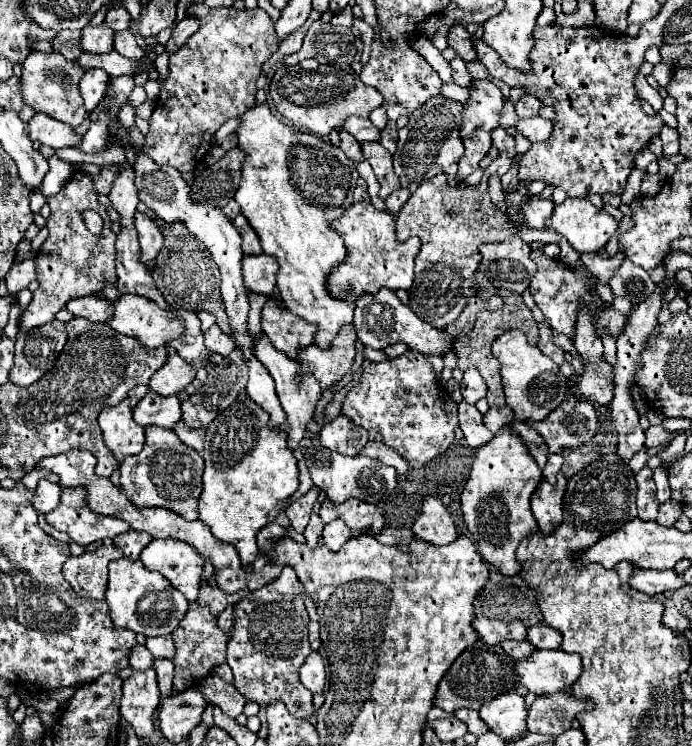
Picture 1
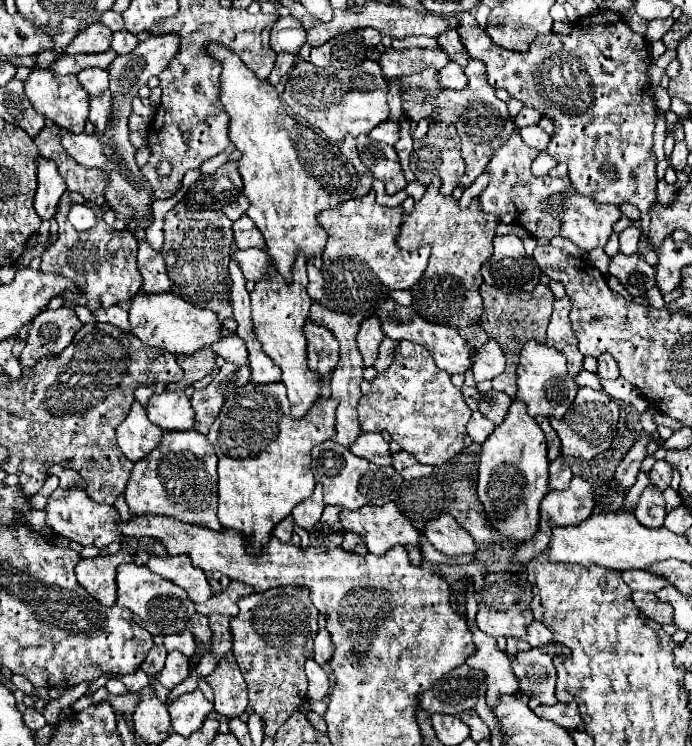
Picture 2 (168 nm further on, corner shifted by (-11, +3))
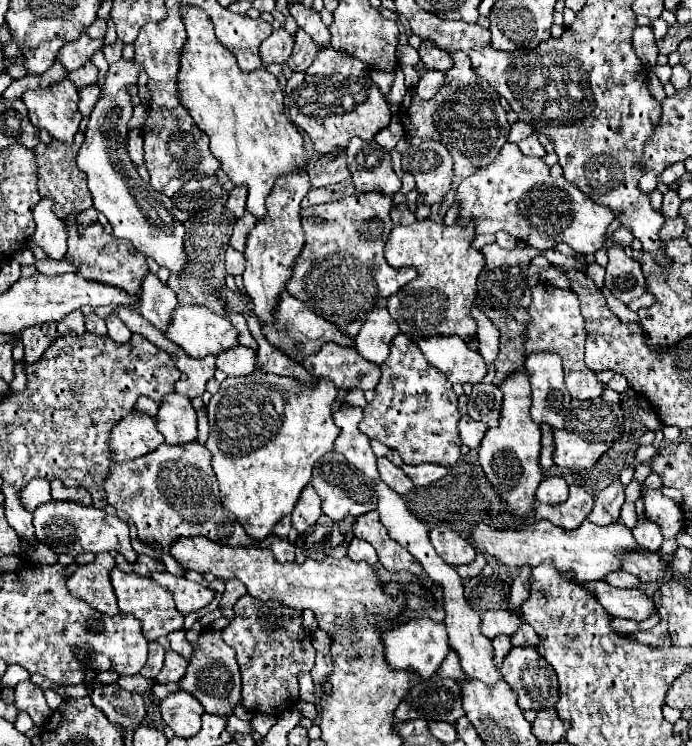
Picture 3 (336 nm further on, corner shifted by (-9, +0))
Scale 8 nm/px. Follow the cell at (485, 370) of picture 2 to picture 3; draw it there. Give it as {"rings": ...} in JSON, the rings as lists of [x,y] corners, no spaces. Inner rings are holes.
{"rings":[[[472,306],[470,314],[472,314],[472,318],[474,318],[476,324],[478,324],[478,332],[476,332],[476,338],[478,338],[478,342],[480,342],[478,352],[482,354],[484,362],[490,366],[490,364],[496,362],[496,358],[498,358],[498,354],[500,354],[500,332],[498,332],[498,328],[482,314],[482,310],[478,310],[476,306]]]}

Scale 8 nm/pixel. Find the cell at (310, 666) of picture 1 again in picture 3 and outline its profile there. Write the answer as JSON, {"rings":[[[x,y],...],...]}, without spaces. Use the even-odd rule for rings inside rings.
{"rings":[[[300,672],[298,682],[300,682],[300,700],[316,702],[316,690],[314,690],[314,682],[312,682],[310,672]]]}

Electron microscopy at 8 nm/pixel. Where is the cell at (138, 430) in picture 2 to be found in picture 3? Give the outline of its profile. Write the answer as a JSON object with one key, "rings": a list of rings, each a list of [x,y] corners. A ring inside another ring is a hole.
{"rings":[[[132,410],[124,416],[110,434],[116,462],[128,462],[156,450],[164,442],[164,436],[156,428],[156,420],[140,410]]]}

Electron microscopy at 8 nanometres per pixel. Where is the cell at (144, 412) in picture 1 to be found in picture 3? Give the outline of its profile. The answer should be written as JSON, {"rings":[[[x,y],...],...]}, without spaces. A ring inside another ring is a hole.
{"rings":[[[166,394],[162,398],[156,426],[164,434],[166,444],[184,444],[196,440],[196,410],[182,394]]]}

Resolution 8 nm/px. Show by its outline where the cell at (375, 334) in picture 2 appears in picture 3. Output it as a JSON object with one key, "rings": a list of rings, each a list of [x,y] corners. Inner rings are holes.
{"rings":[[[374,308],[360,334],[356,336],[356,350],[372,364],[382,364],[388,356],[388,346],[392,338],[400,334],[398,324],[394,318],[388,314],[386,308]]]}

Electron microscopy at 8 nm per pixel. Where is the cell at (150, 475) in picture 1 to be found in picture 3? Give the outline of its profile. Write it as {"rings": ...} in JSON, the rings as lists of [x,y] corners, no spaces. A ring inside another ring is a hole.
{"rings":[[[200,442],[182,446],[160,444],[154,452],[130,460],[130,464],[118,464],[106,478],[108,504],[124,510],[138,528],[138,538],[144,544],[160,544],[164,550],[180,536],[206,536],[230,546],[254,546],[262,544],[274,552],[278,562],[294,560],[294,546],[288,540],[268,536],[262,542],[250,540],[236,516],[230,516],[220,504],[220,492],[216,474],[210,464],[210,450]]]}

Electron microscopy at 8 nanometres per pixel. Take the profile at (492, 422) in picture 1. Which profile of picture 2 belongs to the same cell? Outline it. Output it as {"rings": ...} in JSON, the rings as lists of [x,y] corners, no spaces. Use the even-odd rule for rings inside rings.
{"rings":[[[490,389],[488,393],[482,393],[478,397],[478,411],[482,415],[486,415],[494,425],[500,425],[508,413],[510,403],[512,403],[512,399],[506,393]]]}

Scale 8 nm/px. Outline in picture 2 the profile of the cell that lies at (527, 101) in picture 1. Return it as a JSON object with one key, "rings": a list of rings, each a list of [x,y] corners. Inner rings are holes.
{"rings":[[[522,107],[522,111],[514,119],[514,125],[516,125],[516,129],[522,129],[526,125],[538,125],[538,121],[540,121],[540,113],[536,109]]]}

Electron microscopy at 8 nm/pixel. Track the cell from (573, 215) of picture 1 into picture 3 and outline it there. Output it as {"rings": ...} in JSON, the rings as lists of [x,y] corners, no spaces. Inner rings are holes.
{"rings":[[[506,142],[492,164],[478,168],[458,186],[460,224],[474,218],[476,234],[504,230],[538,250],[566,242],[584,256],[594,254],[604,242],[606,228],[616,218],[614,212],[590,200],[580,188],[564,180],[564,176],[552,178],[548,170],[542,158],[524,156],[516,144]]]}

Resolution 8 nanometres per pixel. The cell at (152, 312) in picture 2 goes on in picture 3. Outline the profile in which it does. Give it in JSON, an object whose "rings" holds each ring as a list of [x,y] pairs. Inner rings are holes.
{"rings":[[[178,306],[172,312],[170,324],[164,330],[164,336],[178,344],[190,358],[204,358],[208,354],[218,354],[222,350],[228,350],[238,344],[238,334],[234,326],[228,322],[228,318],[214,314],[212,310],[204,306]]]}

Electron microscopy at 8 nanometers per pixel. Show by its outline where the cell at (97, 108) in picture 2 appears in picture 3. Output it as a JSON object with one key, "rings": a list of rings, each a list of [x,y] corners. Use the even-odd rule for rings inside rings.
{"rings":[[[96,84],[80,90],[80,112],[84,118],[90,116],[90,108],[94,108],[98,96],[100,96],[100,86],[96,86]]]}

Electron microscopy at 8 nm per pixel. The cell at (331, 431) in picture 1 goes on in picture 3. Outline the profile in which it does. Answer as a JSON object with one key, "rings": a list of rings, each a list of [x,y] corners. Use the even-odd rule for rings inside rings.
{"rings":[[[384,456],[384,458],[378,458],[378,472],[380,472],[380,480],[382,480],[384,484],[388,484],[388,486],[390,486],[394,492],[398,492],[398,494],[408,492],[408,490],[414,486],[412,480],[406,478],[404,472],[402,472],[398,466],[394,466],[386,456]]]}

